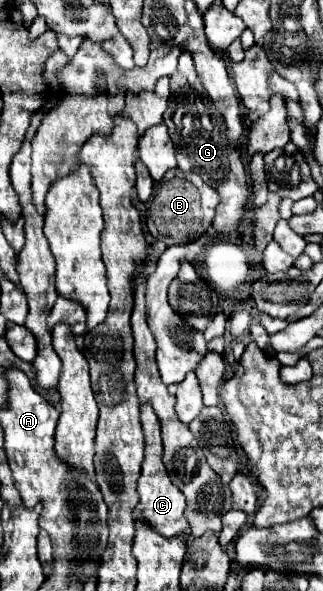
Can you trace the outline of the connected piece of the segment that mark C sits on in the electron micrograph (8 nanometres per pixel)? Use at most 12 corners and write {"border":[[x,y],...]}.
{"border":[[141,406],[145,460],[135,520],[165,538],[189,534],[185,496],[163,466],[161,426]]}

